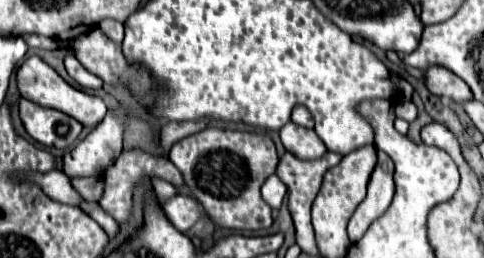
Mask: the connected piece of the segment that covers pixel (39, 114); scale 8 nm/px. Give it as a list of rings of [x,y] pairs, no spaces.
[[[27,99],[19,101],[19,117],[23,121],[25,131],[37,143],[43,143],[55,149],[71,147],[83,129],[83,125],[77,119],[57,109],[41,107]]]

